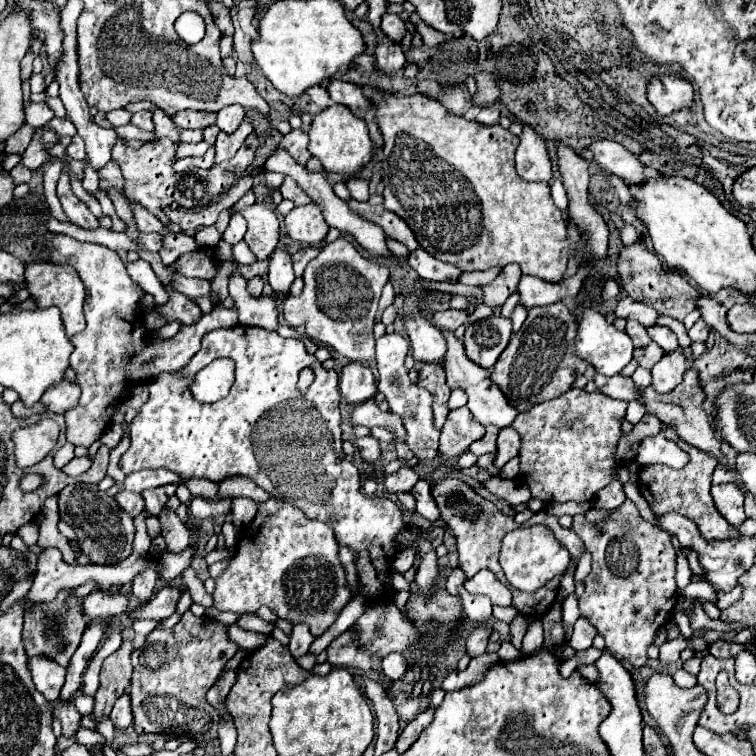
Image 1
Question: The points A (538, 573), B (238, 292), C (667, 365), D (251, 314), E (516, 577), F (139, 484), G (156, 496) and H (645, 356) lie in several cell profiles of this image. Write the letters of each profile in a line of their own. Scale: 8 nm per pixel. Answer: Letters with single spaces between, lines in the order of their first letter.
A E
B D
C
F
G
H

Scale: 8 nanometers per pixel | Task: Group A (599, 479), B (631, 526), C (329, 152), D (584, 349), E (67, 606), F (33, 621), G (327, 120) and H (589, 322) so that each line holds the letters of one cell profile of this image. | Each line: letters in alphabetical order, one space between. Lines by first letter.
A
B
C G
D H
E F

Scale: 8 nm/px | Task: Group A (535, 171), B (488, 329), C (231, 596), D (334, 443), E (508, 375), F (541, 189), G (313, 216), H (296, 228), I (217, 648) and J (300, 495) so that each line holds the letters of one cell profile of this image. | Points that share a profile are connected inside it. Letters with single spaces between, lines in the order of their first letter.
A
B
C
D J
E
F
G H
I

